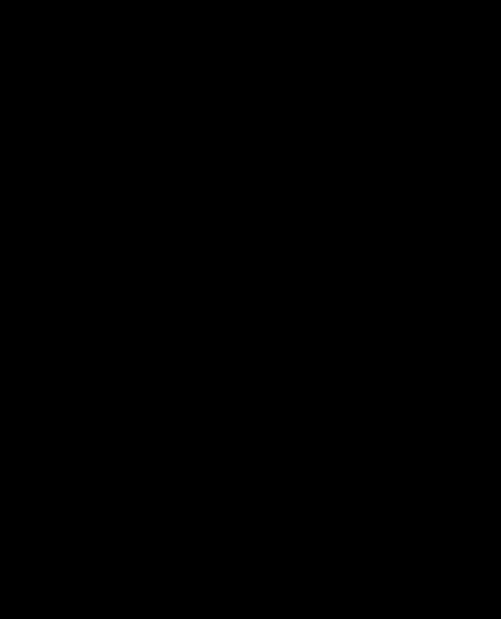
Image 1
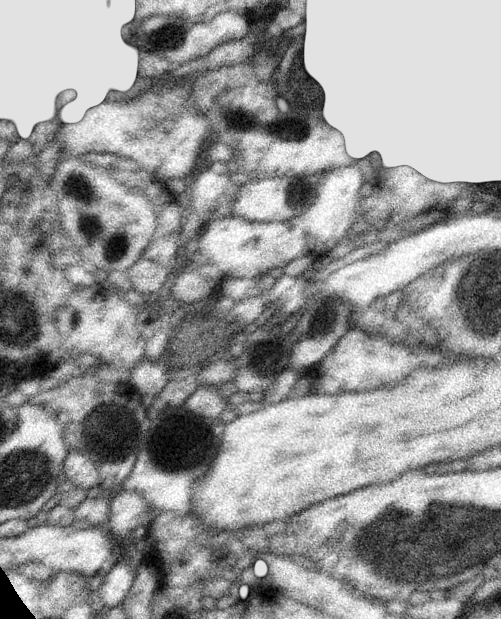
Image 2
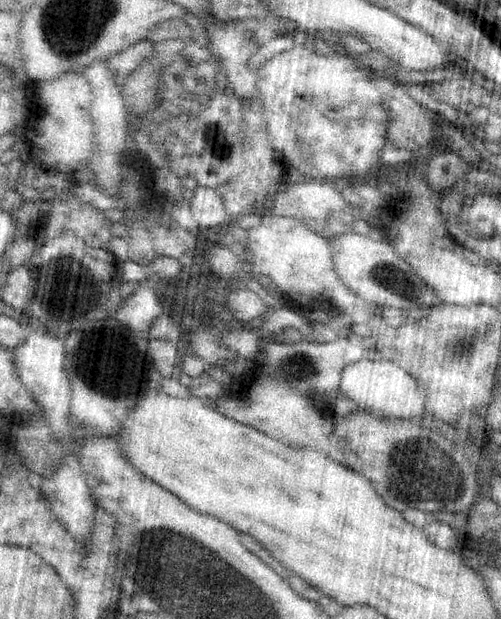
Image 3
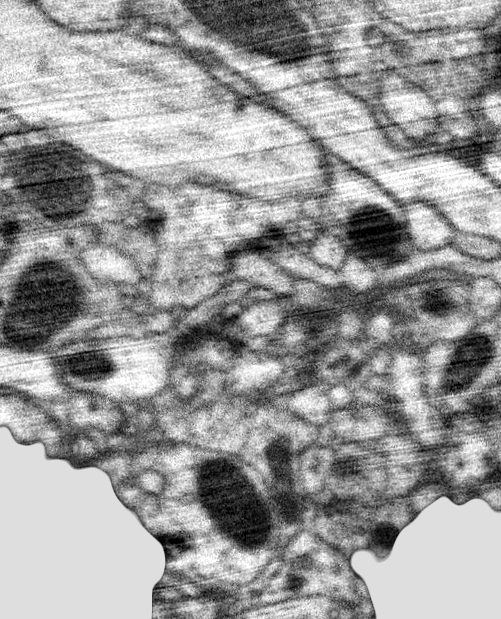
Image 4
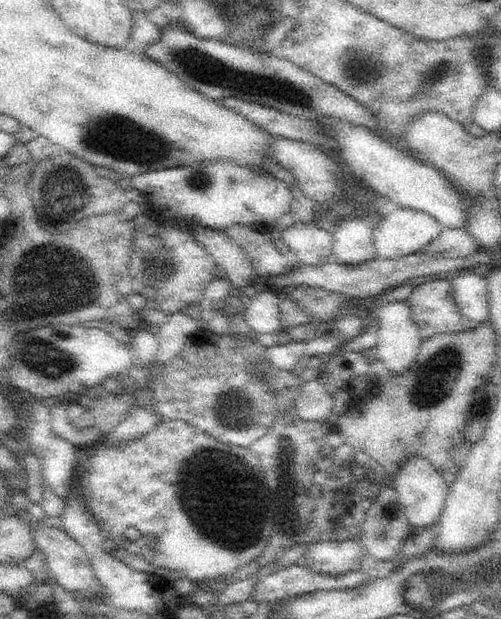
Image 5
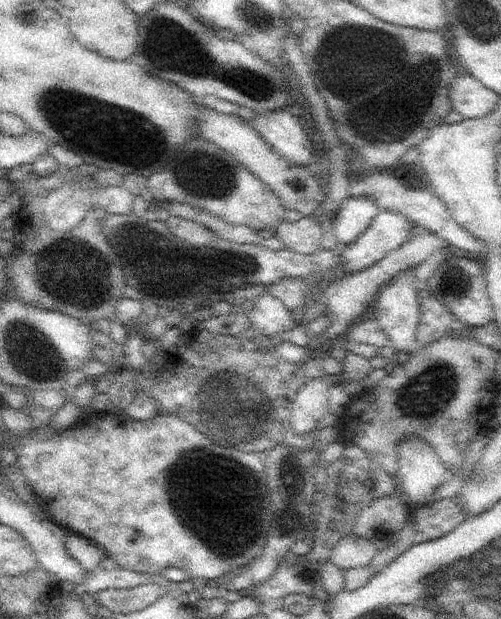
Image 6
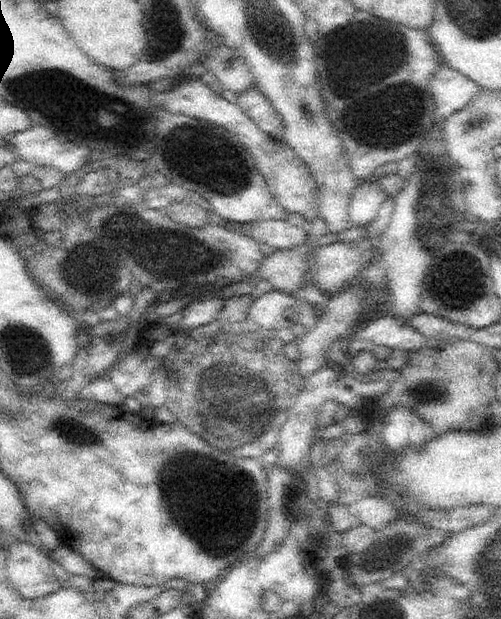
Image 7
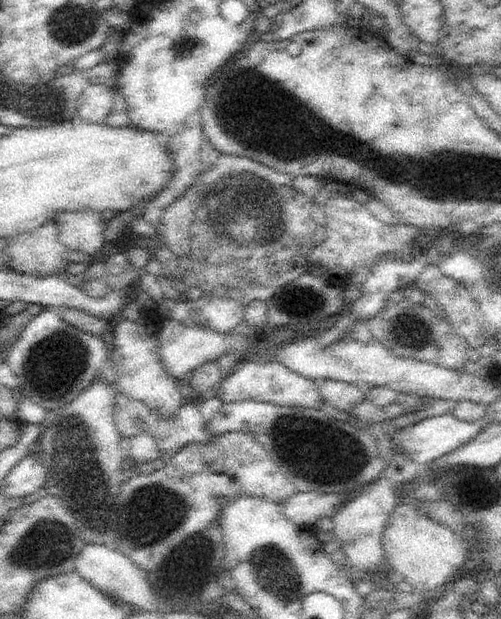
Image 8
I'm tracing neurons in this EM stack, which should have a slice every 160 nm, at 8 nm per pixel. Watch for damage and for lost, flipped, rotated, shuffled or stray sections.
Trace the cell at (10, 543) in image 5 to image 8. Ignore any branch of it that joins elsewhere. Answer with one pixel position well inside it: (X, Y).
(420, 11)

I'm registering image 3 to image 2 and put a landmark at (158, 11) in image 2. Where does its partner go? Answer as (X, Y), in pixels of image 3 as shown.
(402, 25)

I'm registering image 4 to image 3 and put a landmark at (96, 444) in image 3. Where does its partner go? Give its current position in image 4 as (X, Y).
(377, 151)

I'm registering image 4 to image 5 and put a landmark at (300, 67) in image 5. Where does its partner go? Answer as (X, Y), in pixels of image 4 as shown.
(304, 61)

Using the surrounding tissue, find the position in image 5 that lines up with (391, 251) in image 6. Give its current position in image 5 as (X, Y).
(392, 256)

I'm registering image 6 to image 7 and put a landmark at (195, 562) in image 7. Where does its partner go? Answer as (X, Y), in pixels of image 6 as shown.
(194, 558)

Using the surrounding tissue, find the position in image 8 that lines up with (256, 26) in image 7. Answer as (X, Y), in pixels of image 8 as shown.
(295, 583)

